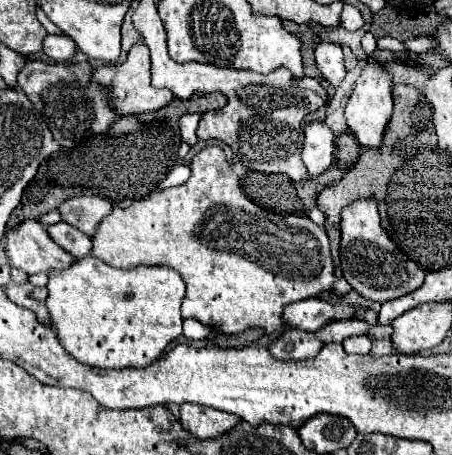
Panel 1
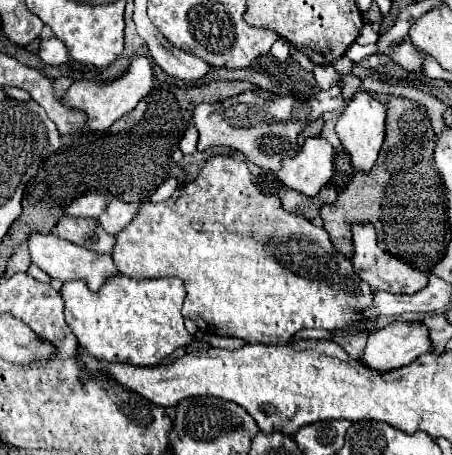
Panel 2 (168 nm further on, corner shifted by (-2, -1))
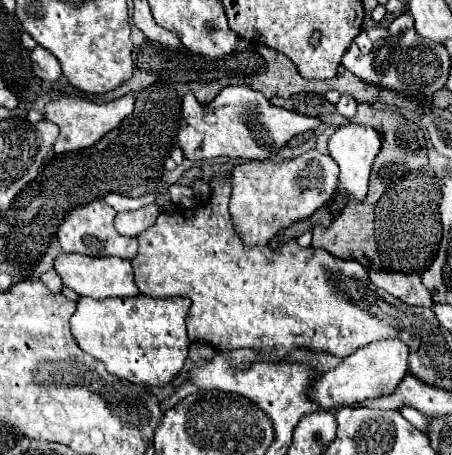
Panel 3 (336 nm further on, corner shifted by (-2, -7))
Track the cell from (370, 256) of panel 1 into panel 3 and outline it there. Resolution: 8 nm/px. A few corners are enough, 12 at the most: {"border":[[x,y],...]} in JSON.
{"border":[[368,268],[372,282],[410,306],[430,306],[418,274]]}

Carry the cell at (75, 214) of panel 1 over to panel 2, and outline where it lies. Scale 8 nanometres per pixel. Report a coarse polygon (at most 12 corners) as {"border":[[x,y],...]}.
{"border":[[112,198],[98,218],[108,234],[118,234],[136,218],[140,202]]}

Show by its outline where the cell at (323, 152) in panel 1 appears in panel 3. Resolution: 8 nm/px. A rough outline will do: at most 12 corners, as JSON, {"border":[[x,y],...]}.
{"border":[[310,150],[232,171],[230,216],[246,244],[308,218],[338,184]]}

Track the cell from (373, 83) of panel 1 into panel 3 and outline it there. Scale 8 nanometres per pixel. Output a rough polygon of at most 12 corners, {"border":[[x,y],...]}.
{"border":[[340,126],[330,156],[340,184],[356,200],[368,192],[372,162],[382,148],[376,128]]}

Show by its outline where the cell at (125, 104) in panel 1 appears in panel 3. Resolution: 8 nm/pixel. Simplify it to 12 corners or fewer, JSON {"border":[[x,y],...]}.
{"border":[[134,94],[106,104],[50,100],[54,152],[96,144],[134,112]]}

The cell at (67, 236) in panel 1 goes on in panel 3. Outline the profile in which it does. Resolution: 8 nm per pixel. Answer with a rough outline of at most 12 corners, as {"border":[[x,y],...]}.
{"border":[[102,200],[72,210],[58,228],[62,250],[136,256],[136,238],[112,226]]}

